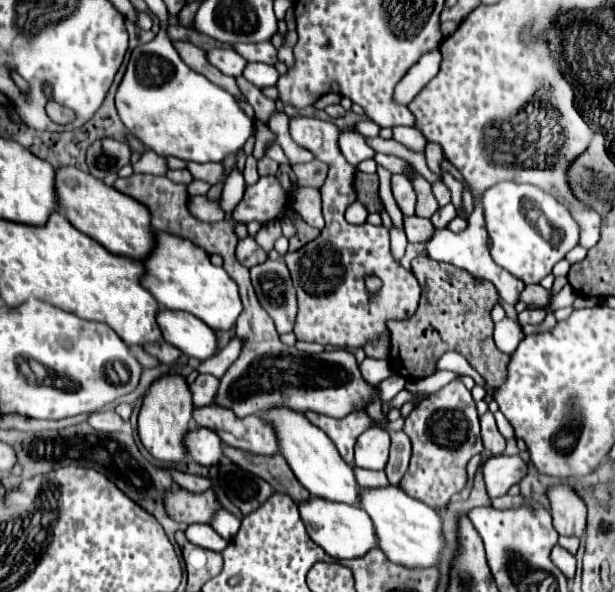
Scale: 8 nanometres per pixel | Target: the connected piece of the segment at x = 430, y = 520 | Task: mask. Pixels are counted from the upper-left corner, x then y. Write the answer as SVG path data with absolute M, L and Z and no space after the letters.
M394 485L360 489L356 505L370 515L378 547L390 561L406 567L434 567L438 563L444 541L440 537L440 517L432 507L420 503L418 499L410 499Z

